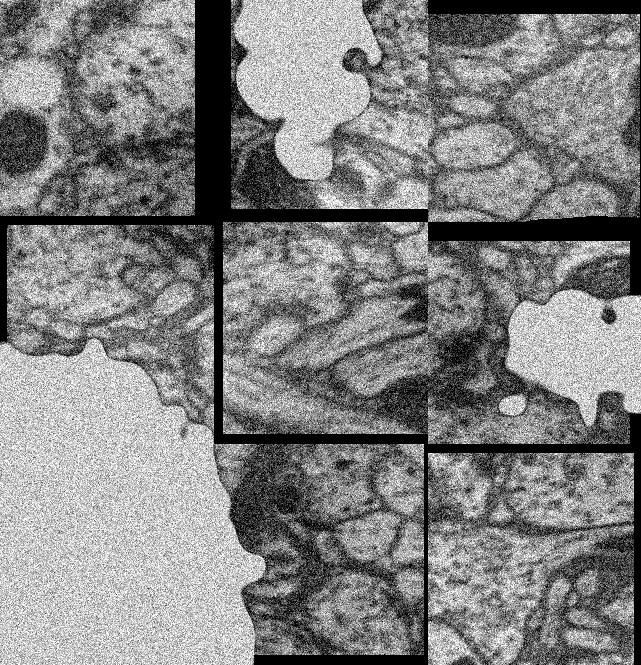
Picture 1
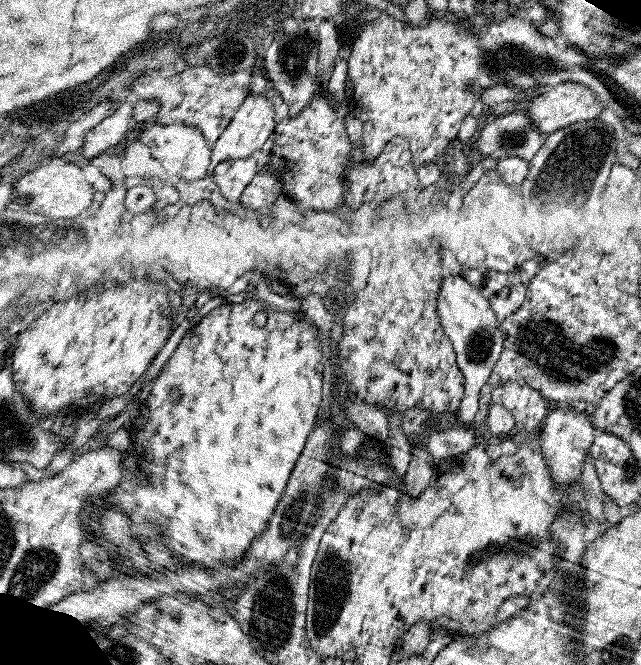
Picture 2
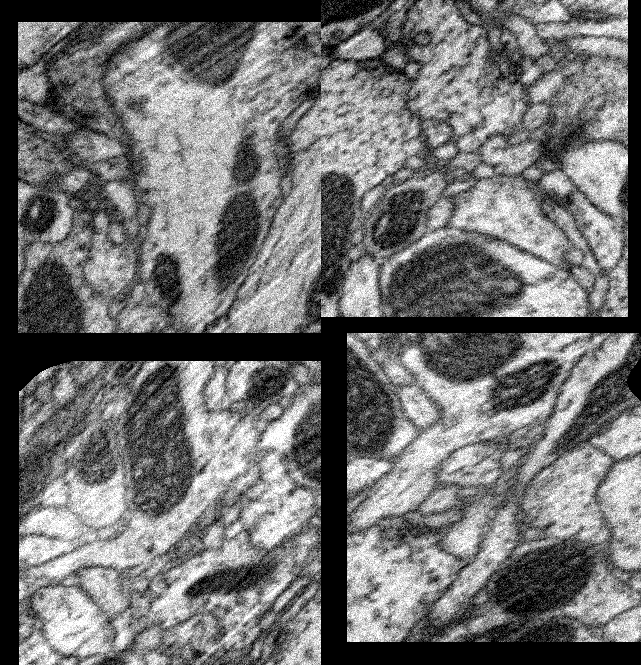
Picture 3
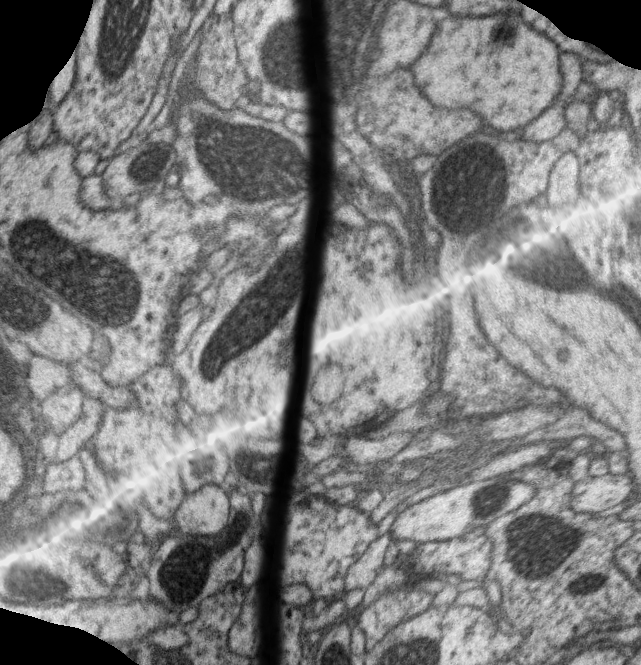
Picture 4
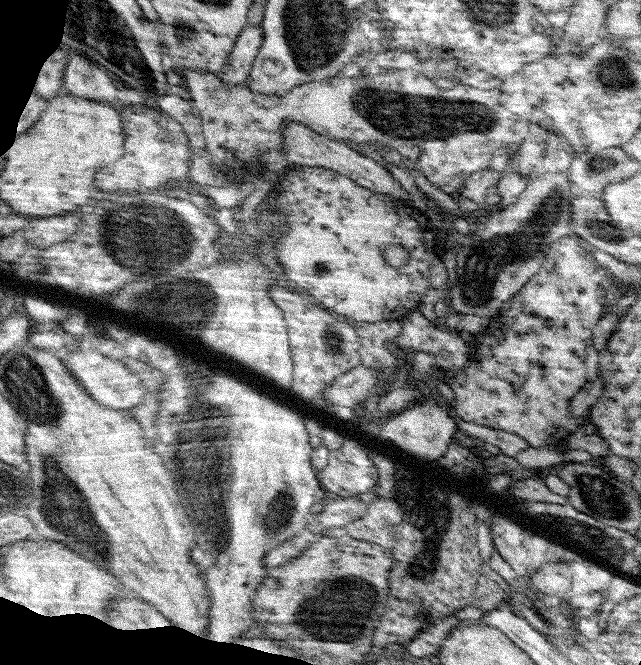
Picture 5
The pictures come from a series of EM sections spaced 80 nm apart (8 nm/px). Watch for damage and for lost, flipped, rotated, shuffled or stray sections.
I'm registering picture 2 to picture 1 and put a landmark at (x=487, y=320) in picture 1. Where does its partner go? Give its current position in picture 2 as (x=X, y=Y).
(x=40, y=426)

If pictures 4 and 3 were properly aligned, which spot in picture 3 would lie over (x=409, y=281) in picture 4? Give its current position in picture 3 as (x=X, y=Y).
(x=424, y=606)

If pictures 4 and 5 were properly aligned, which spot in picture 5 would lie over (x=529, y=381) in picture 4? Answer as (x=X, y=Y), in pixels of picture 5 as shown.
(x=290, y=370)

